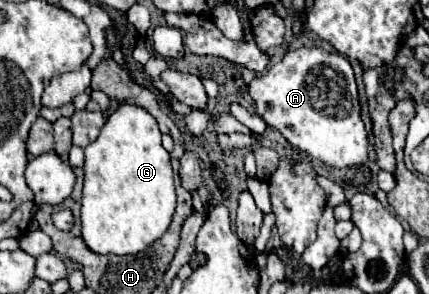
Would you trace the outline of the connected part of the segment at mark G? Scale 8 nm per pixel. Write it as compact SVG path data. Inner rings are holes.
M122 101L108 115L100 137L86 147L84 161L84 193L82 193L82 237L86 245L102 255L128 255L138 253L150 247L156 239L160 239L174 215L176 207L176 191L172 177L170 153L162 147L162 133L158 129L156 119L140 105Z

